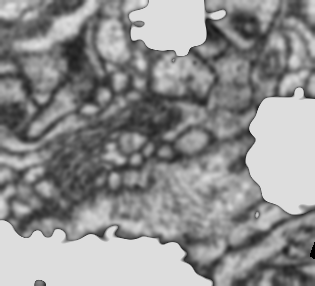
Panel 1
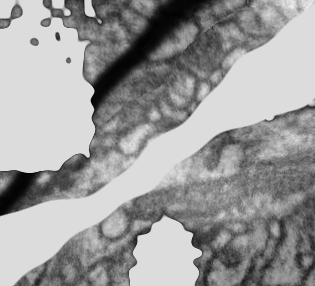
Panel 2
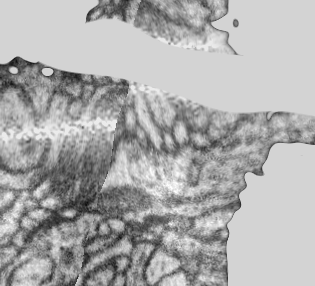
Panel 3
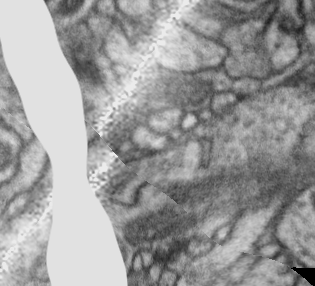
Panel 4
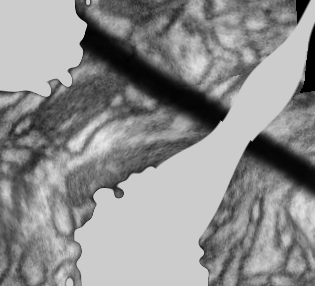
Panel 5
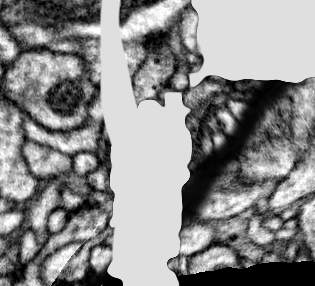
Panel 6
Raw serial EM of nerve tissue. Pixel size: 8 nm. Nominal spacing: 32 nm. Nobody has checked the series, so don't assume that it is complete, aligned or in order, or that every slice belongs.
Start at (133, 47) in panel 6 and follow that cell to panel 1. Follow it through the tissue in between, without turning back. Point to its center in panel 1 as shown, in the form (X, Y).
(46, 74)

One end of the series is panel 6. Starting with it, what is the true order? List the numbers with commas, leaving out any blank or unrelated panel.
6, 1, 3, 4, 5, 2

